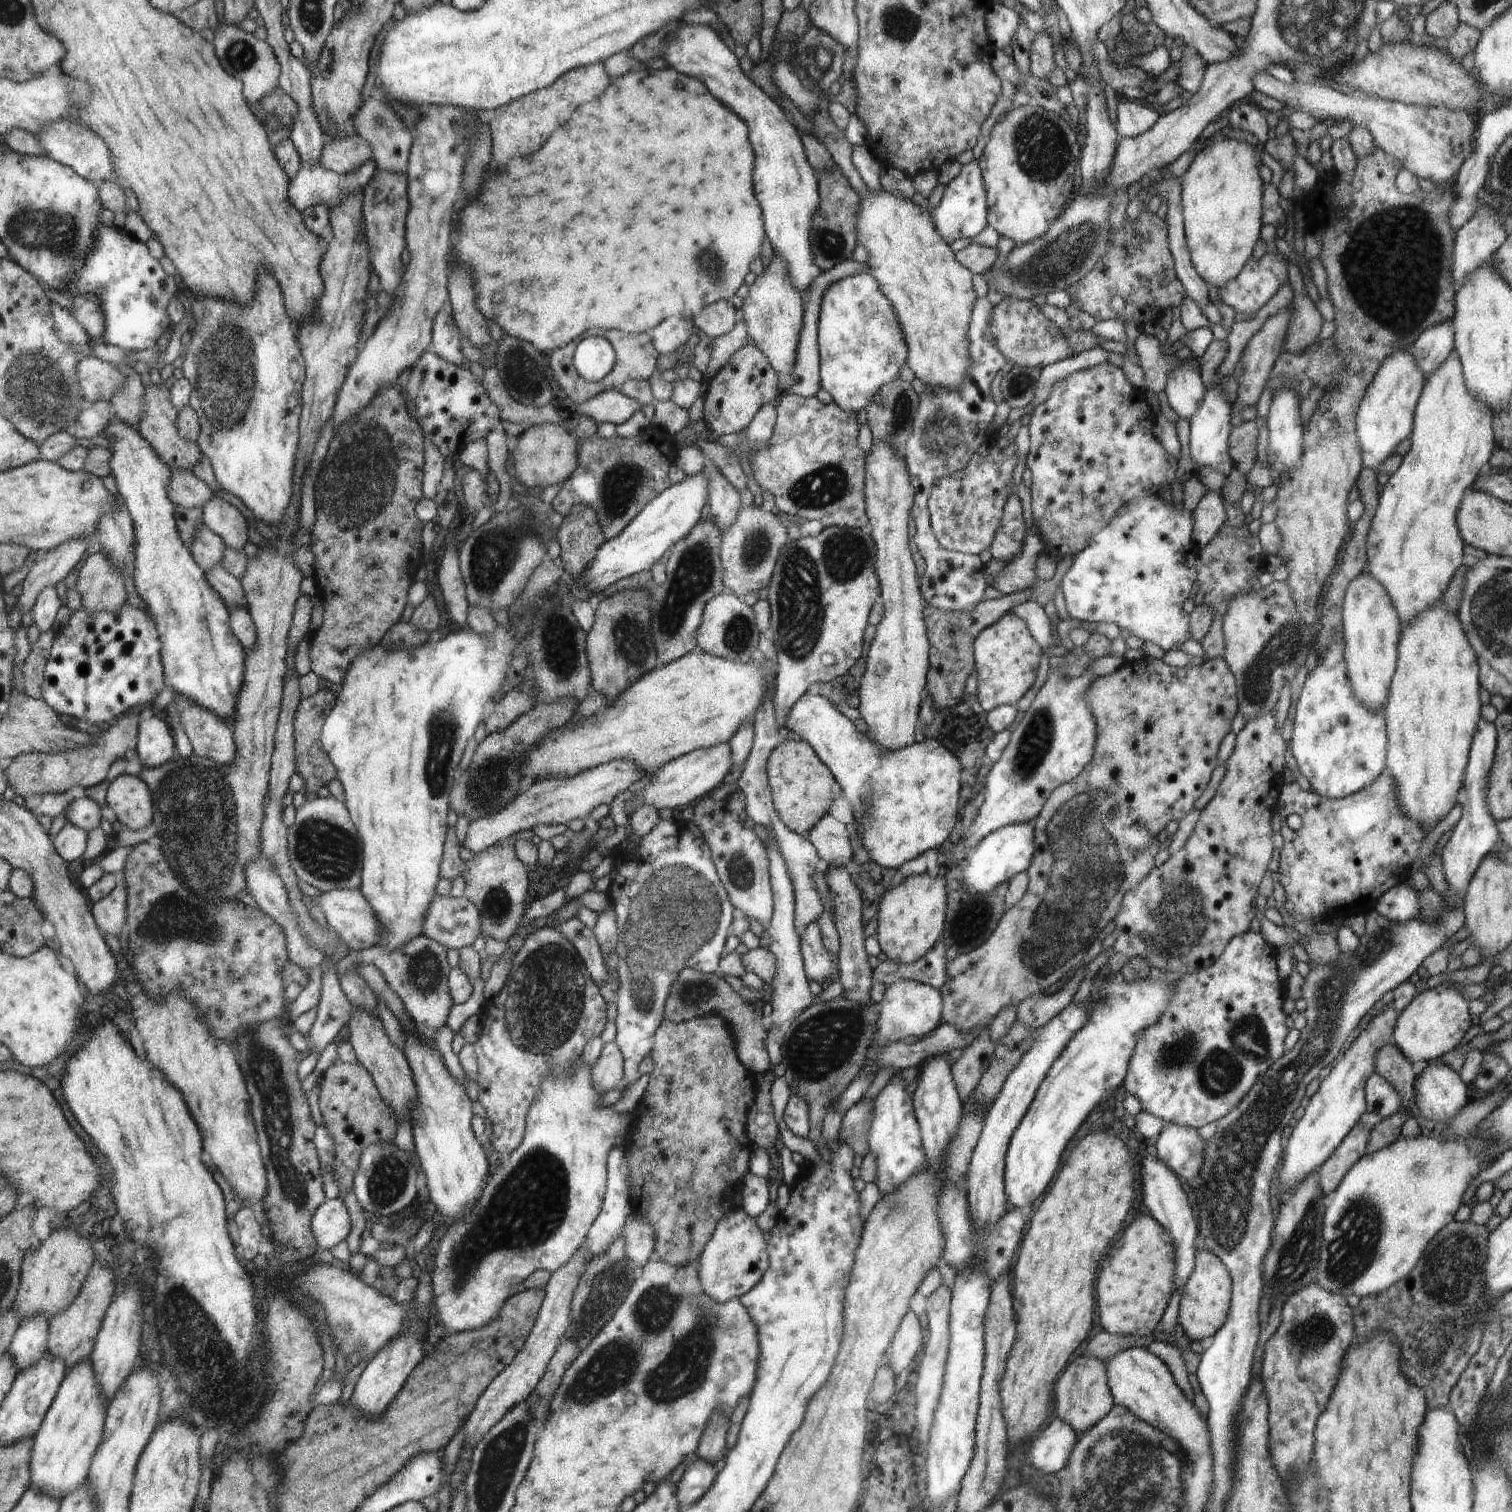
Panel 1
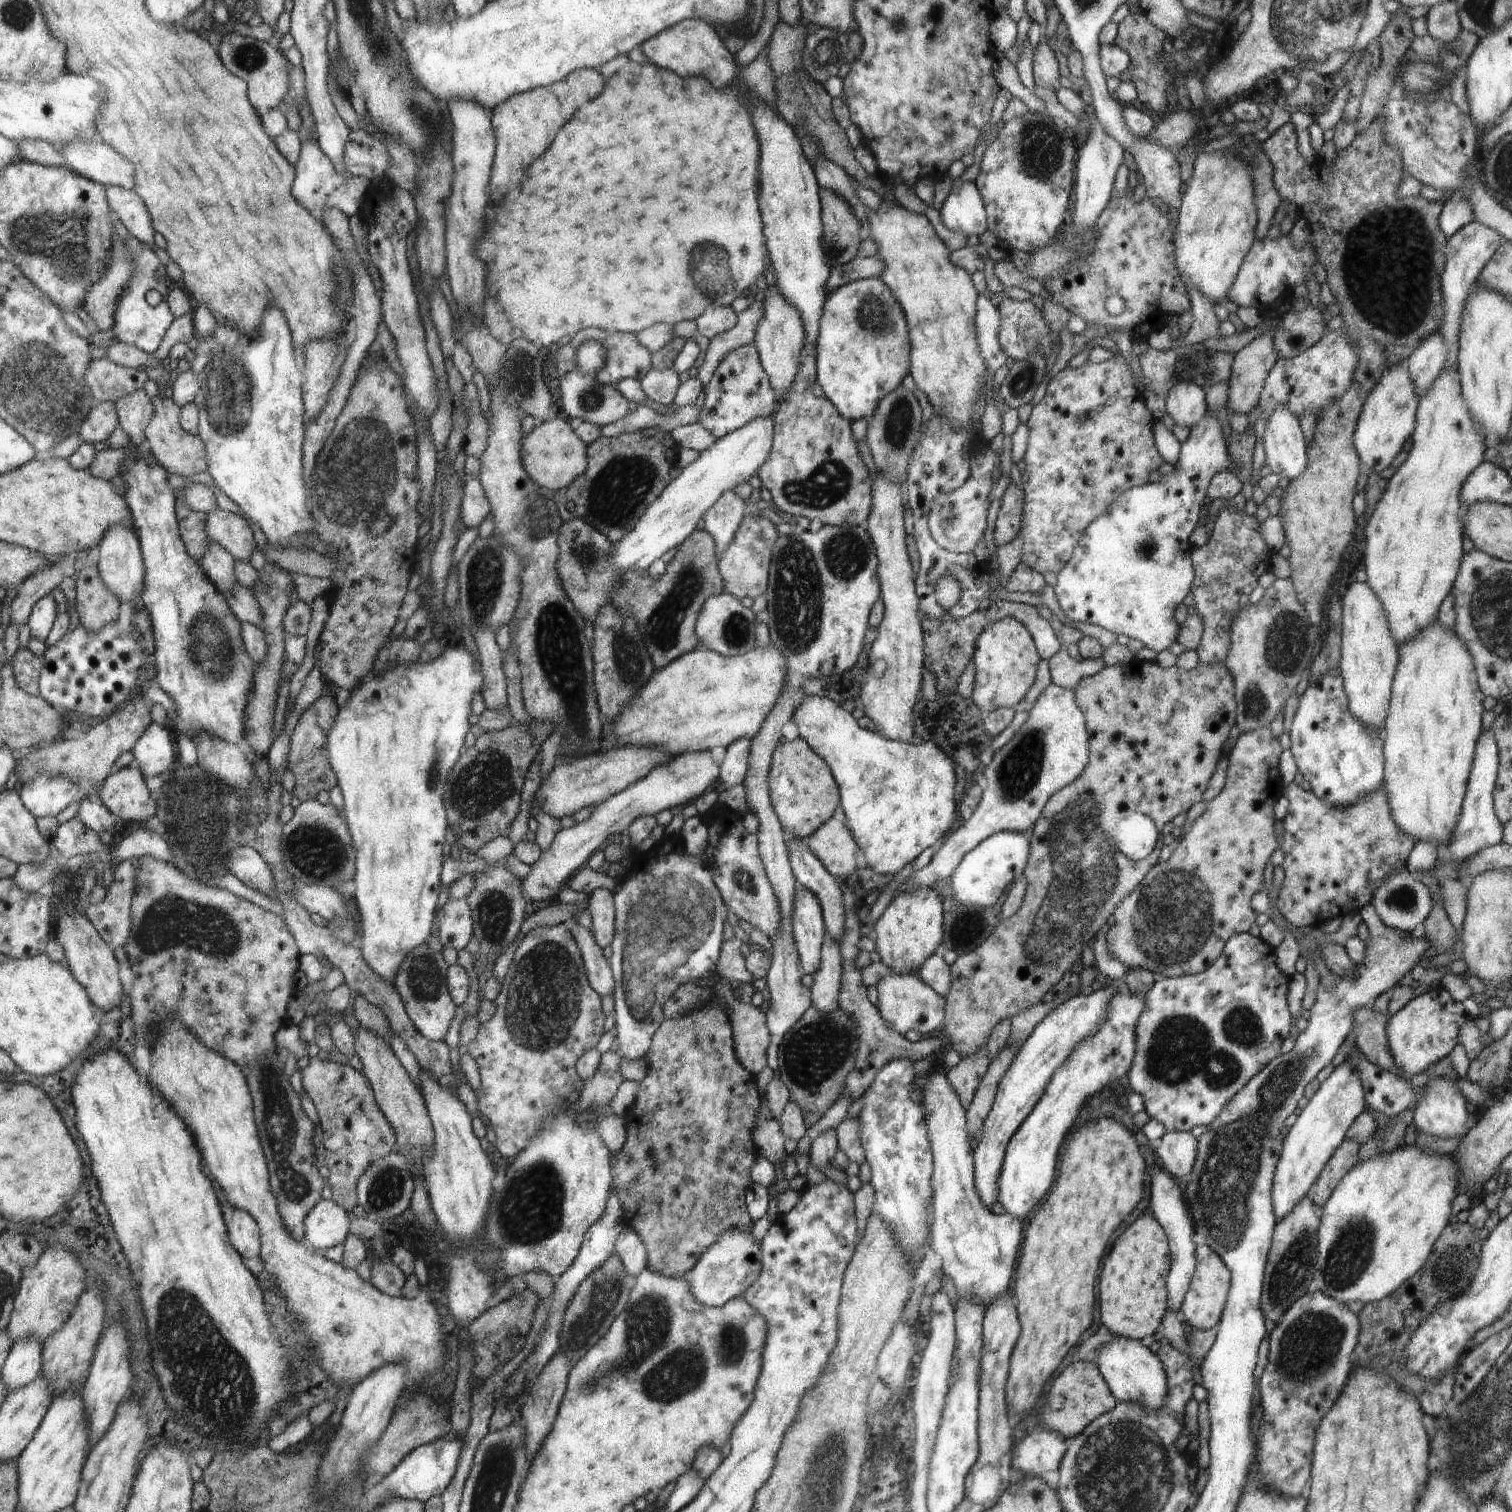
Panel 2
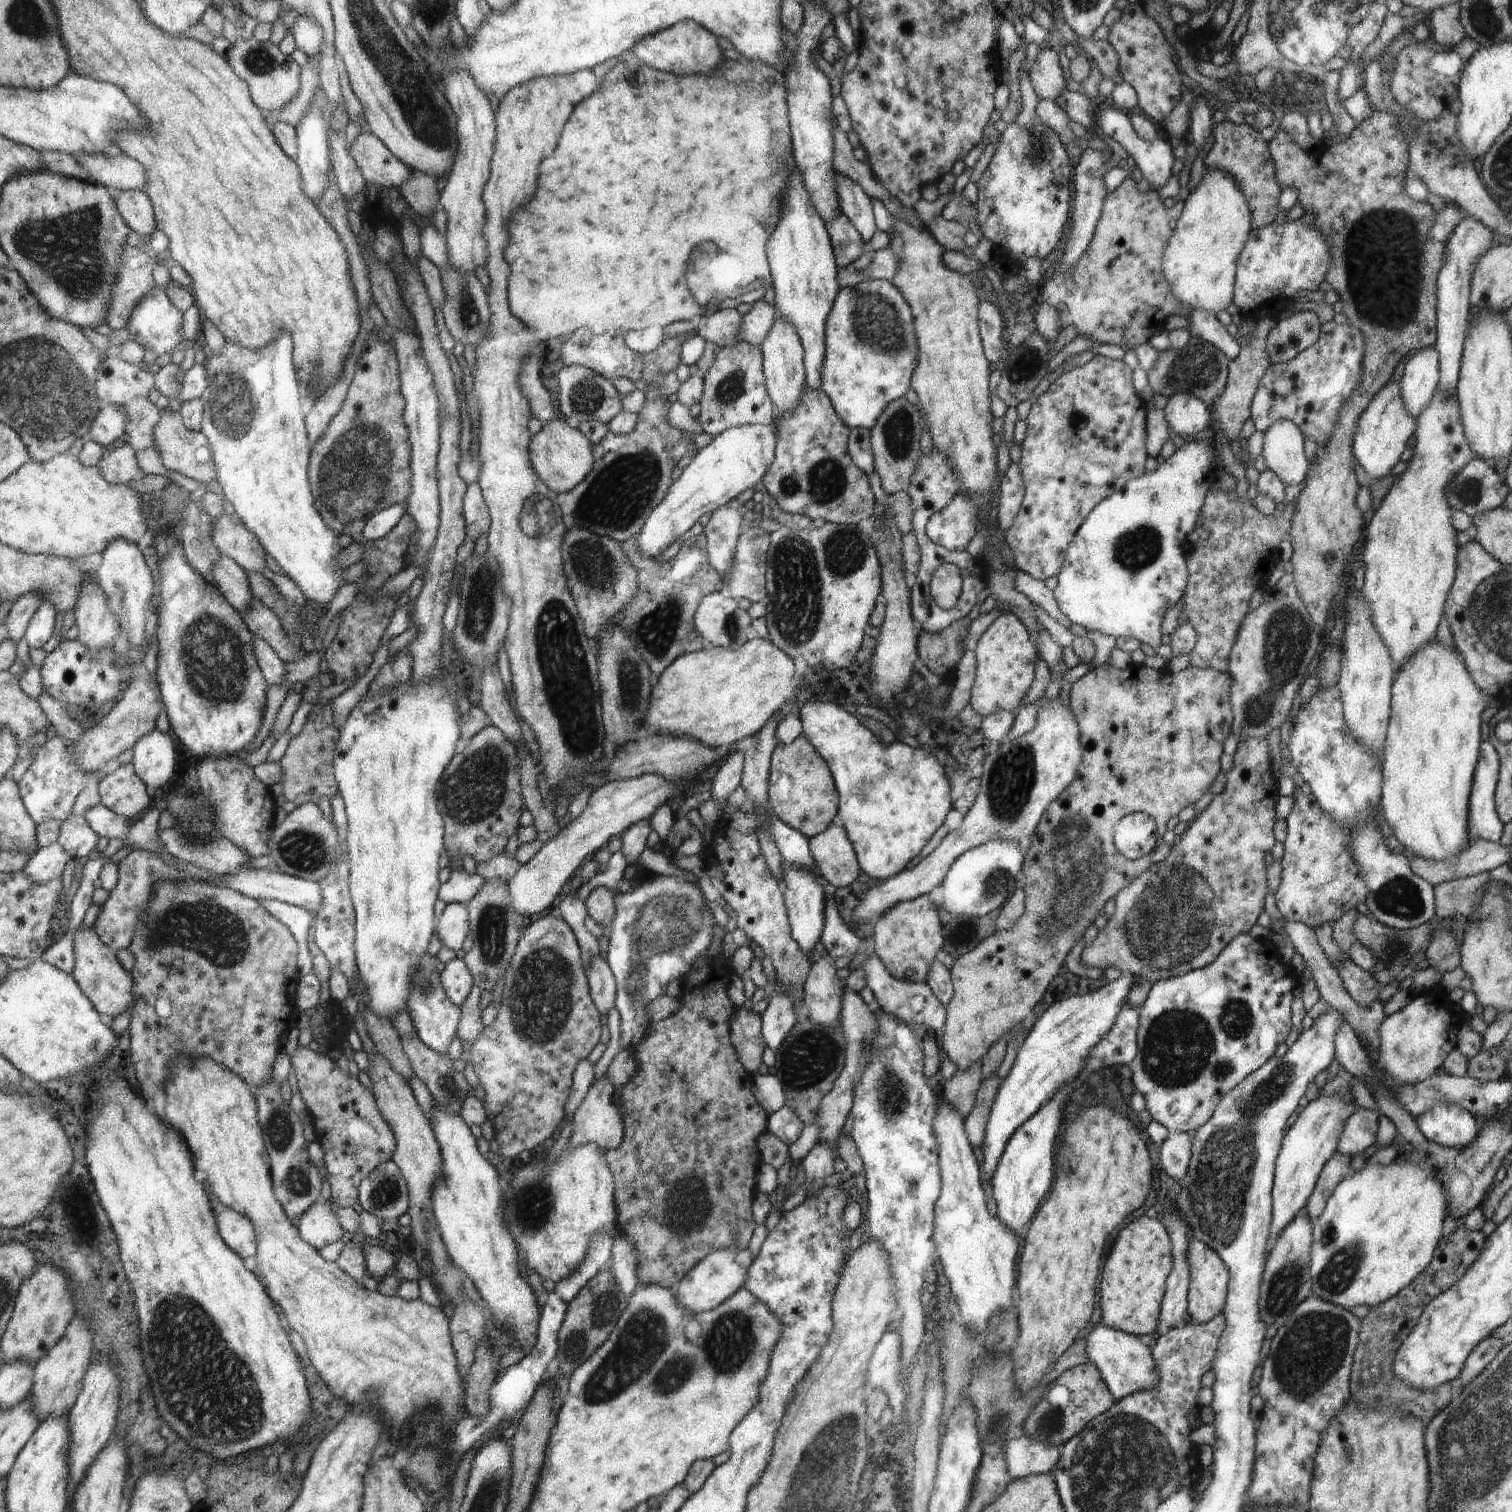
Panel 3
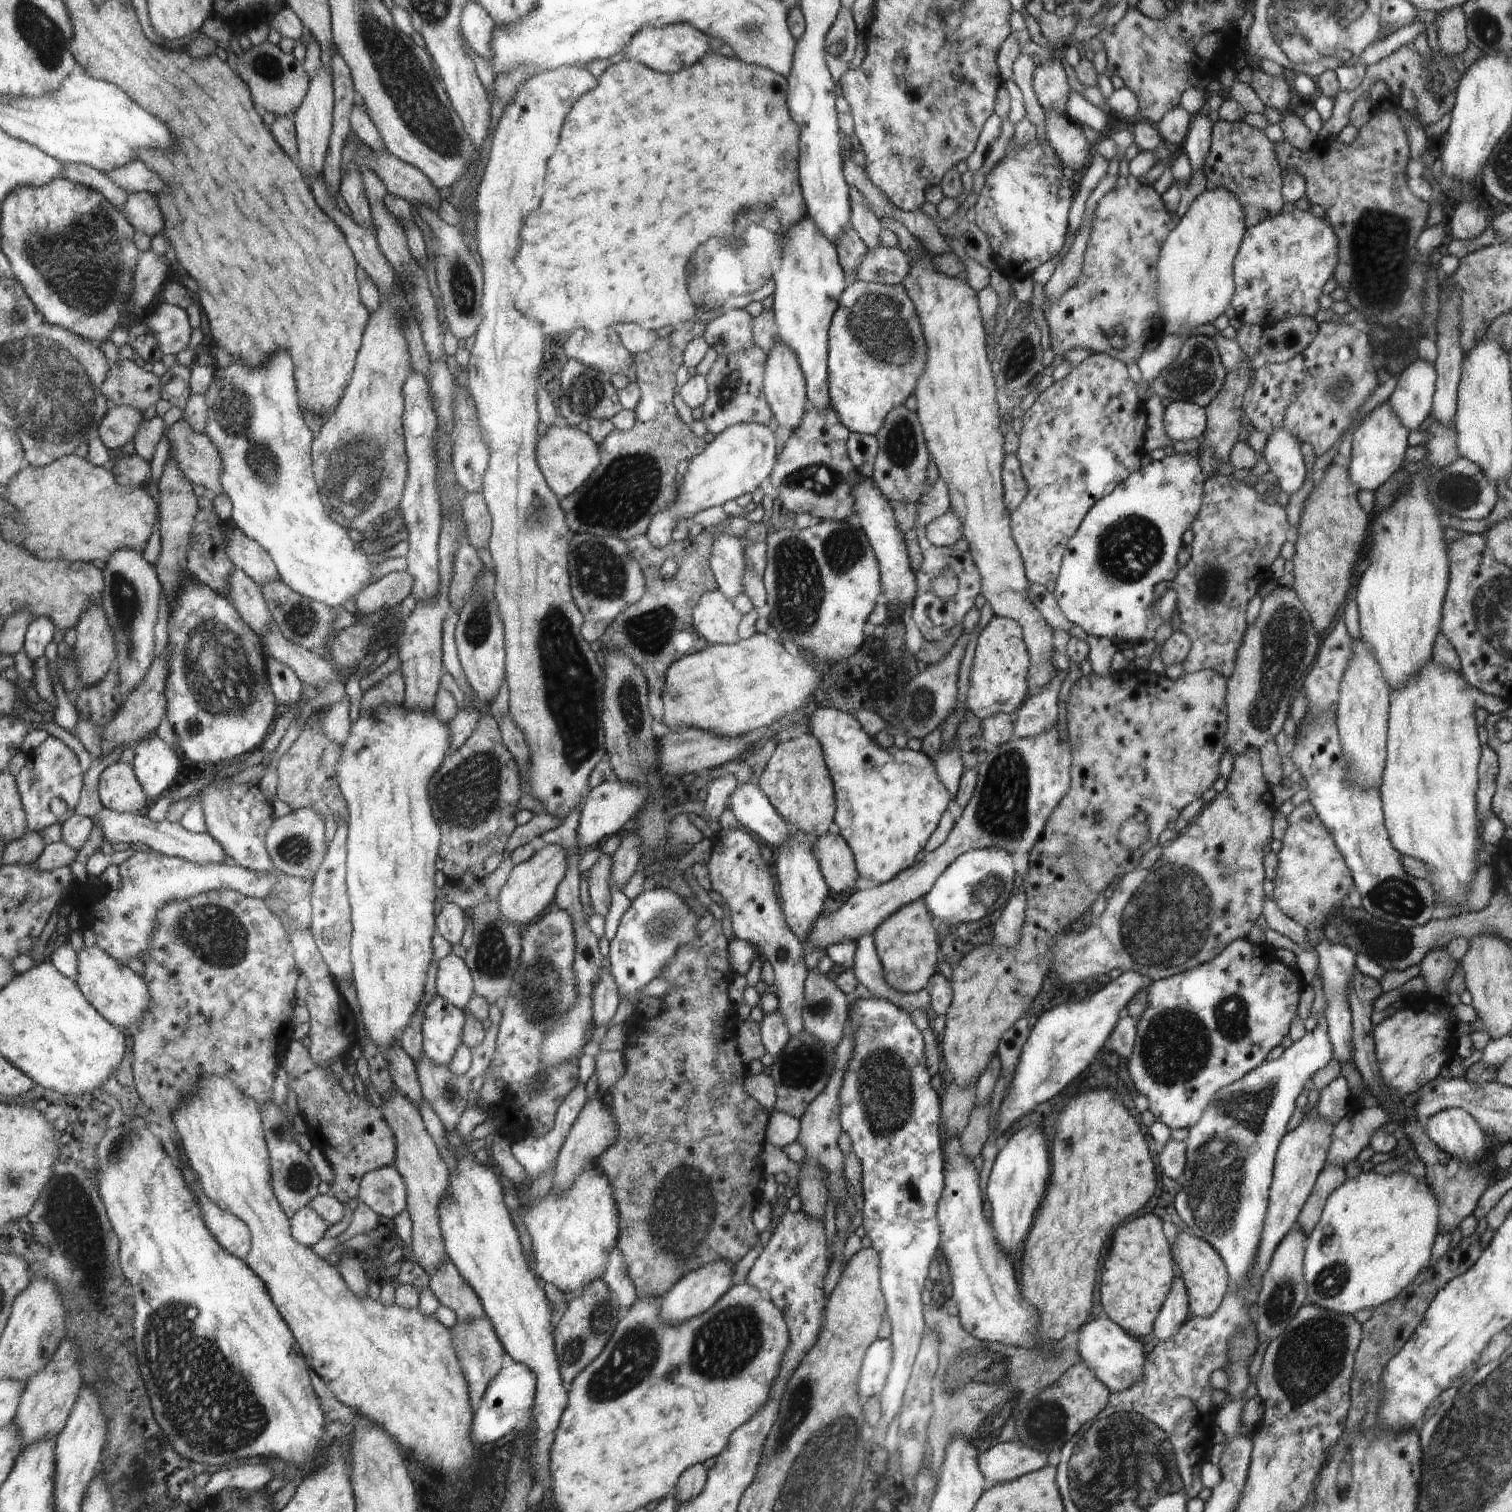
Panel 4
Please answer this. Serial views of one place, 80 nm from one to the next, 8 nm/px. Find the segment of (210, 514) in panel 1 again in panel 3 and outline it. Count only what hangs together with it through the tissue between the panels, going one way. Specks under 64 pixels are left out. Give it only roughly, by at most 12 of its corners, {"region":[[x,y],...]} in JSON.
{"region":[[234,515],[214,520],[211,540],[248,574],[268,568],[262,543]]}

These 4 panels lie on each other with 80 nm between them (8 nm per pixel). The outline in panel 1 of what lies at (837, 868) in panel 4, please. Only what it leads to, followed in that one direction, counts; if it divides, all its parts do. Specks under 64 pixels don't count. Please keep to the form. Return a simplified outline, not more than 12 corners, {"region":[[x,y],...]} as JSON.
{"region":[[826,813],[808,832],[824,865],[853,858],[848,826]]}

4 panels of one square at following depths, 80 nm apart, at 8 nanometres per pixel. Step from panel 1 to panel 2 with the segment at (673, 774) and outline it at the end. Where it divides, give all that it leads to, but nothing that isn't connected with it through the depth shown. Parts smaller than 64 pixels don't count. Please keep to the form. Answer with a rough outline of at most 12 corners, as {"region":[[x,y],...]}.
{"region":[[708,752],[677,755],[586,820],[561,829],[524,876],[538,902],[558,892],[608,834],[670,811],[718,780]]}

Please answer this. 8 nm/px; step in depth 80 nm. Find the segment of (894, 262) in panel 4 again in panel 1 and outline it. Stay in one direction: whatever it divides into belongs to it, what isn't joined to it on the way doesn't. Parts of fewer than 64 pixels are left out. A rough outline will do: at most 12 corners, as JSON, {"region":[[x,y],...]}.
{"region":[[848,259],[821,271],[804,291],[804,324],[791,370],[795,395],[821,388],[817,322],[824,291],[865,272]]}

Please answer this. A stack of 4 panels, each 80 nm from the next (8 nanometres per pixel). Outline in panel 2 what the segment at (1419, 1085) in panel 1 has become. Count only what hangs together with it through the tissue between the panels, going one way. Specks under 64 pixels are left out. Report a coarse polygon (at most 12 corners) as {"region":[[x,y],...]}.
{"region":[[1430,1079],[1413,1114],[1416,1132],[1466,1134],[1456,1081]]}

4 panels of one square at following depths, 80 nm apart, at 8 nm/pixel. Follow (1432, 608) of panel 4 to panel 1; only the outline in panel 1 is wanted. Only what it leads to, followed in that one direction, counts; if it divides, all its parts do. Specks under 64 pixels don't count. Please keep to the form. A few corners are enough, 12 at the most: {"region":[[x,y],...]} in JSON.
{"region":[[1448,355],[1381,490],[1366,572],[1403,626],[1466,559],[1491,408]]}

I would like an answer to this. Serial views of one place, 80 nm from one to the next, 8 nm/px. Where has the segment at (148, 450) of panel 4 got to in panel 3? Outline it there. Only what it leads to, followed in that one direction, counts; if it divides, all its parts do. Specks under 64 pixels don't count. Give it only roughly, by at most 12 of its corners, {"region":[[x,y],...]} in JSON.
{"region":[[148,397],[126,408],[126,435],[137,452],[154,448],[160,410]]}

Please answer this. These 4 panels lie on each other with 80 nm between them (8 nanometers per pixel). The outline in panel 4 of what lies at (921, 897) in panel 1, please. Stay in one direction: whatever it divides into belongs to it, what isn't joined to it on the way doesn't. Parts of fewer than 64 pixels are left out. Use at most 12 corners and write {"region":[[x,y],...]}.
{"region":[[924,899],[872,932],[885,979],[920,991],[936,970],[938,936]]}

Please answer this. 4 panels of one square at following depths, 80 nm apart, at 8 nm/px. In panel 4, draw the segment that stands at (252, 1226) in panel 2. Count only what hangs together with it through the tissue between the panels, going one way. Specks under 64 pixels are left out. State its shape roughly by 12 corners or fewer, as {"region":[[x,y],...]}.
{"region":[[206,1196],[206,1220],[214,1238],[244,1260],[252,1248],[248,1224]]}

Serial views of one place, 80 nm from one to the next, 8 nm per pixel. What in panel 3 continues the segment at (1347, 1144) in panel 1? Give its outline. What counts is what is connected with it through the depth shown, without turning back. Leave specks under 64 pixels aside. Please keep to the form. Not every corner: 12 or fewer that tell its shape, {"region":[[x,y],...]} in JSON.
{"region":[[1334,1153],[1320,1171],[1303,1212],[1319,1217],[1340,1181],[1355,1172]]}

